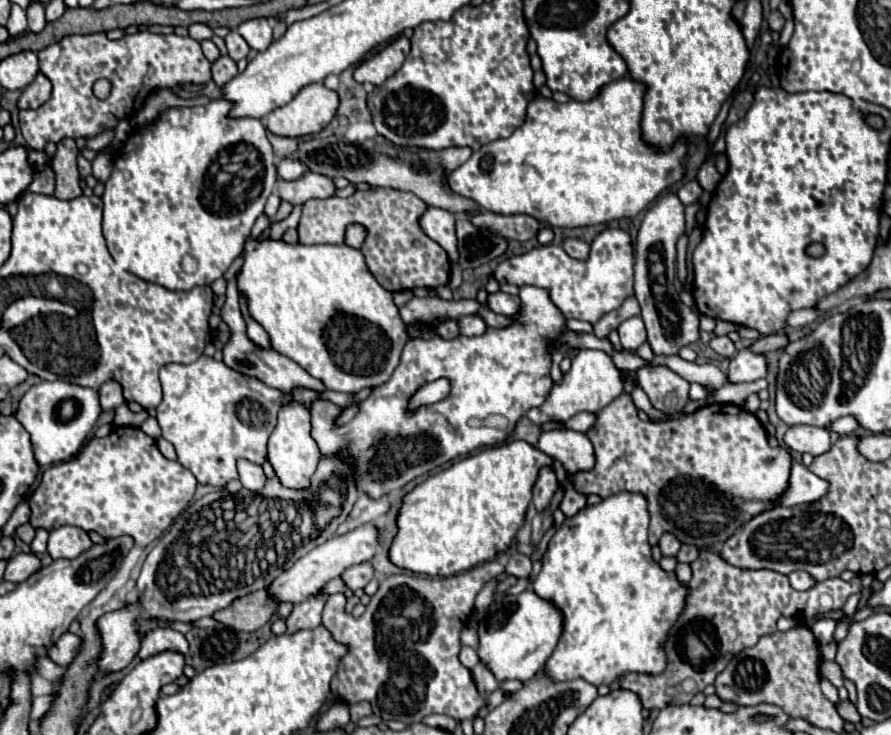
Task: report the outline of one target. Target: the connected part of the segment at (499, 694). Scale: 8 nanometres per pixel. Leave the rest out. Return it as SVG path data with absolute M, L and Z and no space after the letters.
M498 688L496 692L492 692L490 696L488 696L488 706L486 706L486 710L482 710L482 716L486 716L494 706L498 706L498 704L502 704L504 700L508 698L508 694L502 690L502 688Z

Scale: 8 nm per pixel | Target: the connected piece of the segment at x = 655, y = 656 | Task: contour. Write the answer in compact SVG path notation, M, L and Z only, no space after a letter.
M620 492L620 494L614 494L606 500L602 500L600 504L592 506L592 508L582 508L574 518L566 518L566 522L562 524L562 528L556 530L556 534L552 536L552 540L548 542L548 548L544 552L544 558L542 558L542 570L540 574L536 576L534 580L534 592L552 602L564 616L564 622L562 622L562 636L558 640L558 646L554 648L552 656L548 658L546 666L544 666L544 674L554 680L554 682L560 682L560 680L576 680L576 678L582 678L594 686L600 686L600 684L606 684L610 686L614 680L622 678L624 674L628 672L640 672L640 674L662 674L666 670L666 664L668 664L668 658L666 658L666 638L668 638L668 632L670 628L674 626L674 622L678 622L682 610L686 608L686 598L688 598L688 592L690 588L686 584L682 584L674 572L666 572L660 568L660 564L652 558L652 552L650 552L650 544L646 540L646 532L648 532L648 510L646 510L646 498L642 494L634 494L634 492Z

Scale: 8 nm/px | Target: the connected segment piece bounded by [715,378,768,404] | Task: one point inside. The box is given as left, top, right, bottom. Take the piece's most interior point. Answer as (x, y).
(734, 393)

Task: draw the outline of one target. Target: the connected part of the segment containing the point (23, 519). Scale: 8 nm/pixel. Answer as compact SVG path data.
M28 502L18 504L18 508L14 510L14 514L12 514L10 522L6 522L6 526L2 528L2 534L4 534L4 536L12 536L12 534L14 534L14 530L16 530L18 526L22 526L22 524L26 524L26 522L28 522L28 516L30 516Z

